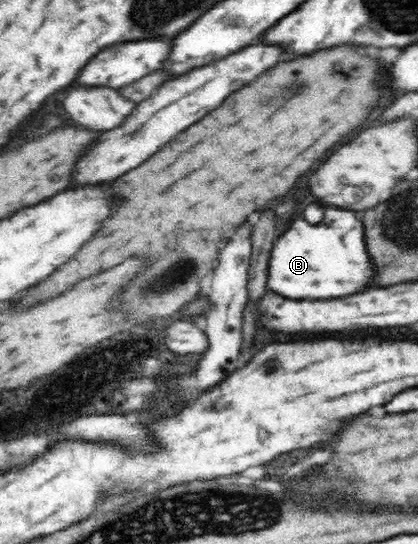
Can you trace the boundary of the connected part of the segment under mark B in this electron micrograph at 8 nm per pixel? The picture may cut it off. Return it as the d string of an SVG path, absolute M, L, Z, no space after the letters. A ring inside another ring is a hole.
M330 208L318 224L294 220L274 242L268 262L268 288L294 300L326 300L356 294L366 290L364 280L373 274L373 265L364 250L364 227L354 211Z

